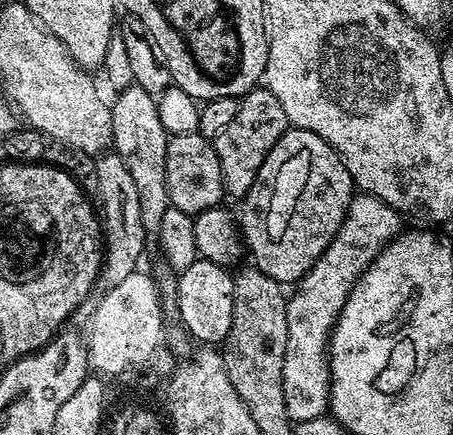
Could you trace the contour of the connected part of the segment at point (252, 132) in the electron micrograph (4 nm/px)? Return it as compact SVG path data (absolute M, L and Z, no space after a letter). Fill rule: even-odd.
M256 87L243 94L237 115L226 124L225 131L213 139L217 163L221 163L223 192L228 198L242 199L247 196L257 179L257 171L261 171L261 163L265 163L265 155L273 151L277 139L281 139L288 128L285 107L281 107L273 91Z

